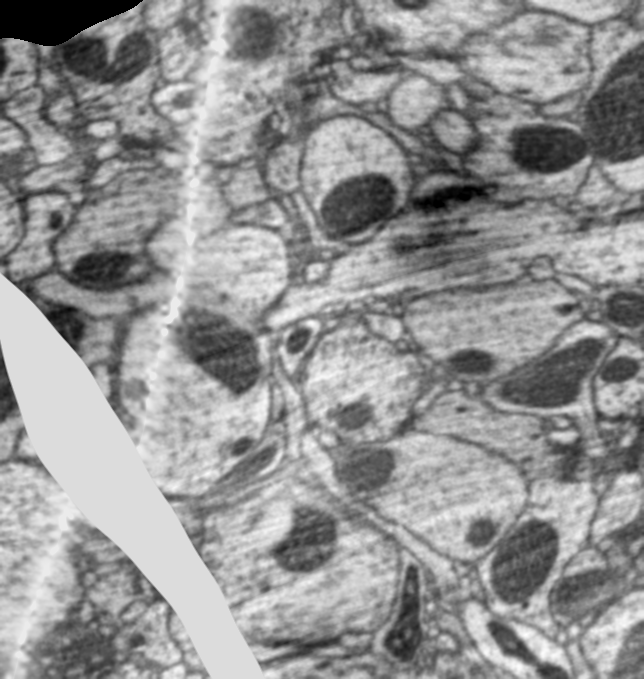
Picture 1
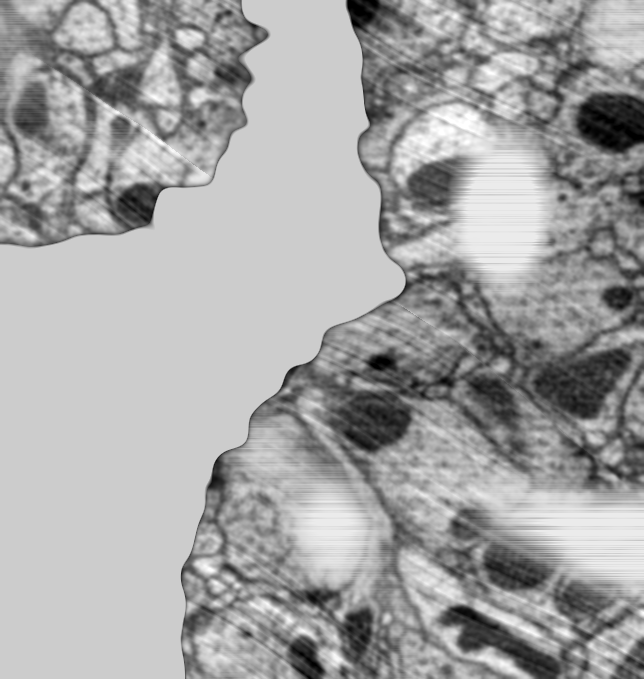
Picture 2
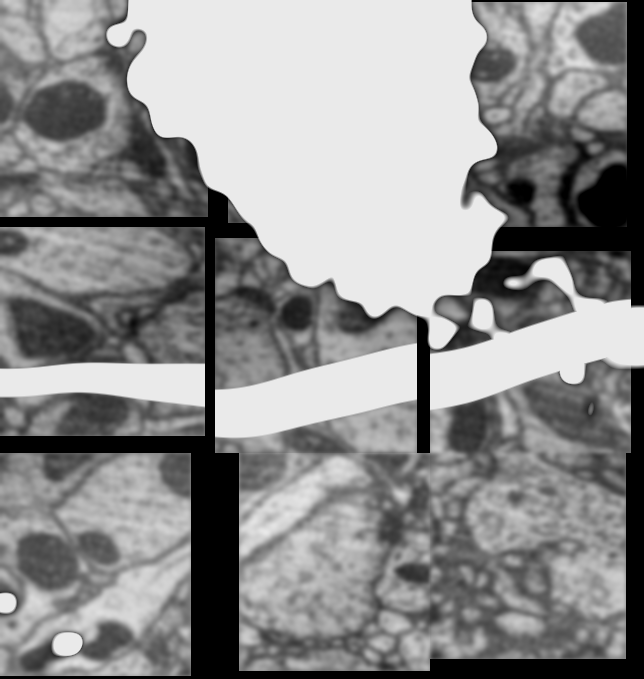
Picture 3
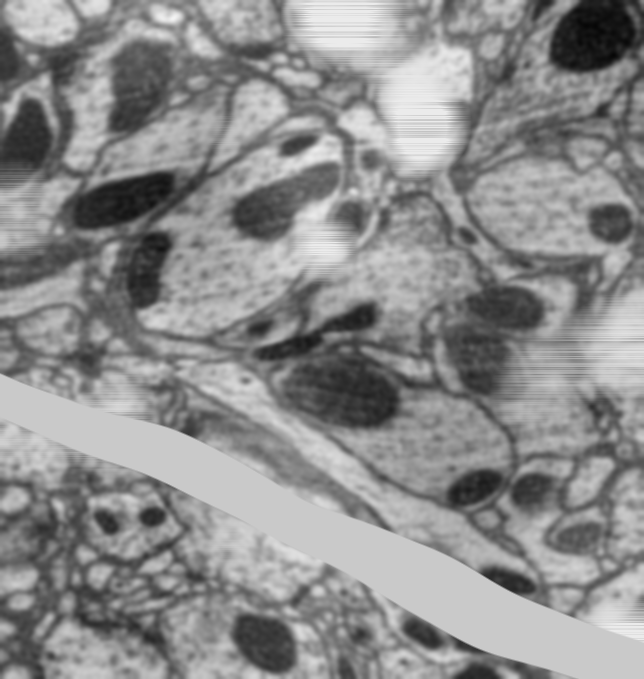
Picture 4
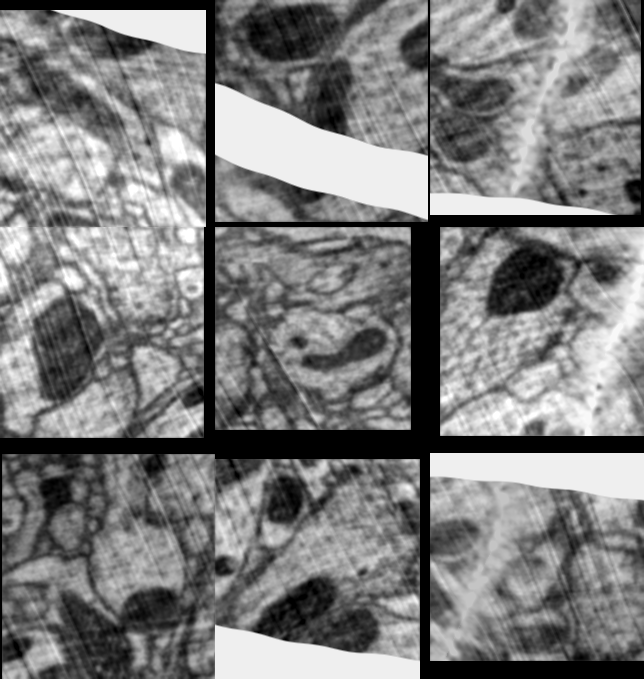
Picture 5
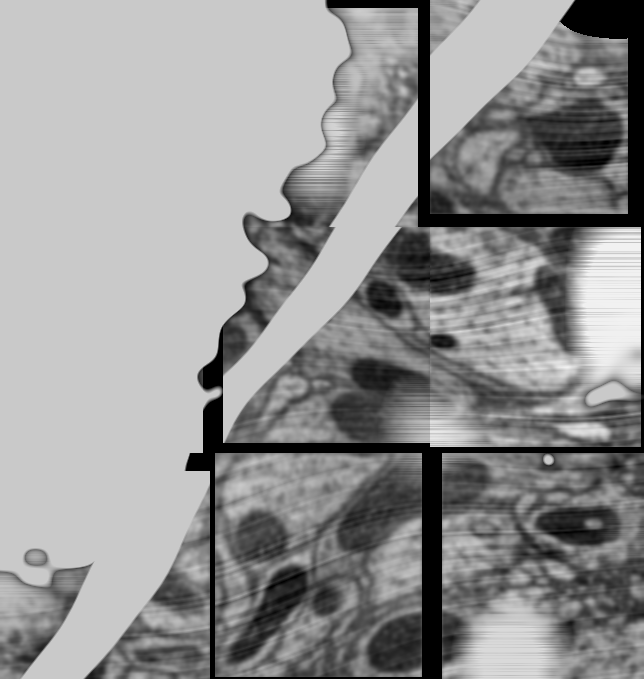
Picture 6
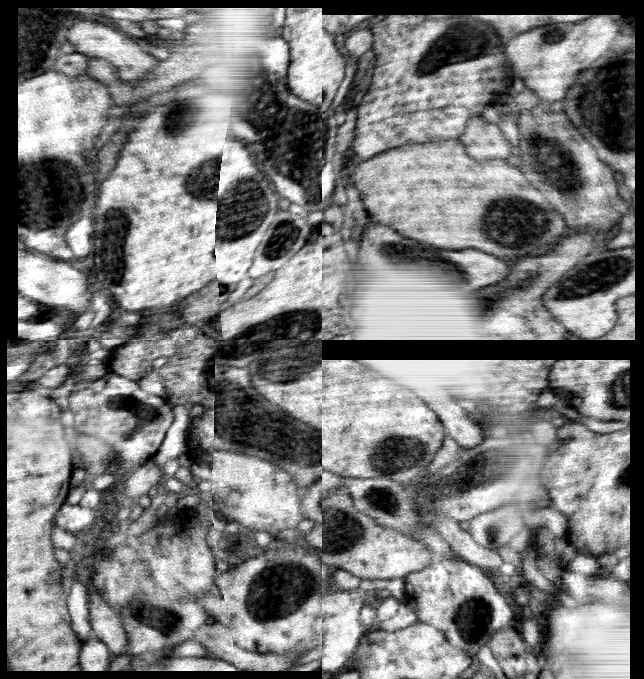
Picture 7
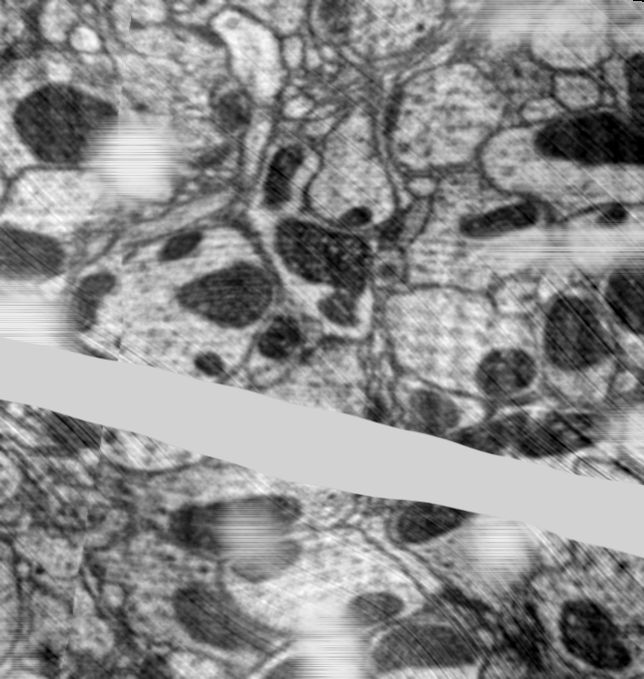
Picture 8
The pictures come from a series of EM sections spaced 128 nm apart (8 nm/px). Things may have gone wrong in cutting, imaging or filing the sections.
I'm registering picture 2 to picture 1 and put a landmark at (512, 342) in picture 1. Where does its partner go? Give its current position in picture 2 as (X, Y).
(569, 333)

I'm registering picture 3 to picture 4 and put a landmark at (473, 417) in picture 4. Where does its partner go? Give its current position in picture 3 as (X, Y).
(105, 483)

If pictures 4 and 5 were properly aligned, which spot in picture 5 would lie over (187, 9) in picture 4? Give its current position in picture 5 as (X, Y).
(98, 278)

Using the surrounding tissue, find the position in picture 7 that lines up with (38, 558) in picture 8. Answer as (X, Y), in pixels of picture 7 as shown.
(78, 404)

